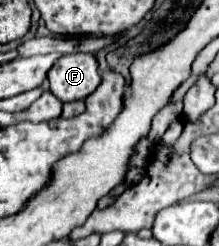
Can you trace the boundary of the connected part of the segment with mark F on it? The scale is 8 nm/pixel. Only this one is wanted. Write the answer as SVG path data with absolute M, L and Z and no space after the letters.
M66 54L48 72L48 84L60 102L84 100L100 84L98 60L94 54Z

